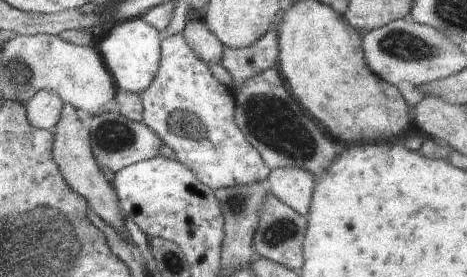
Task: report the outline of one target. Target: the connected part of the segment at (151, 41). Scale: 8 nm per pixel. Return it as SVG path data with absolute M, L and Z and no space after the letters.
M135 17L108 26L104 28L102 33L98 33L98 39L100 40L100 50L98 52L102 53L103 63L120 91L139 95L140 92L148 89L150 82L158 71L162 38L162 33L143 17Z

